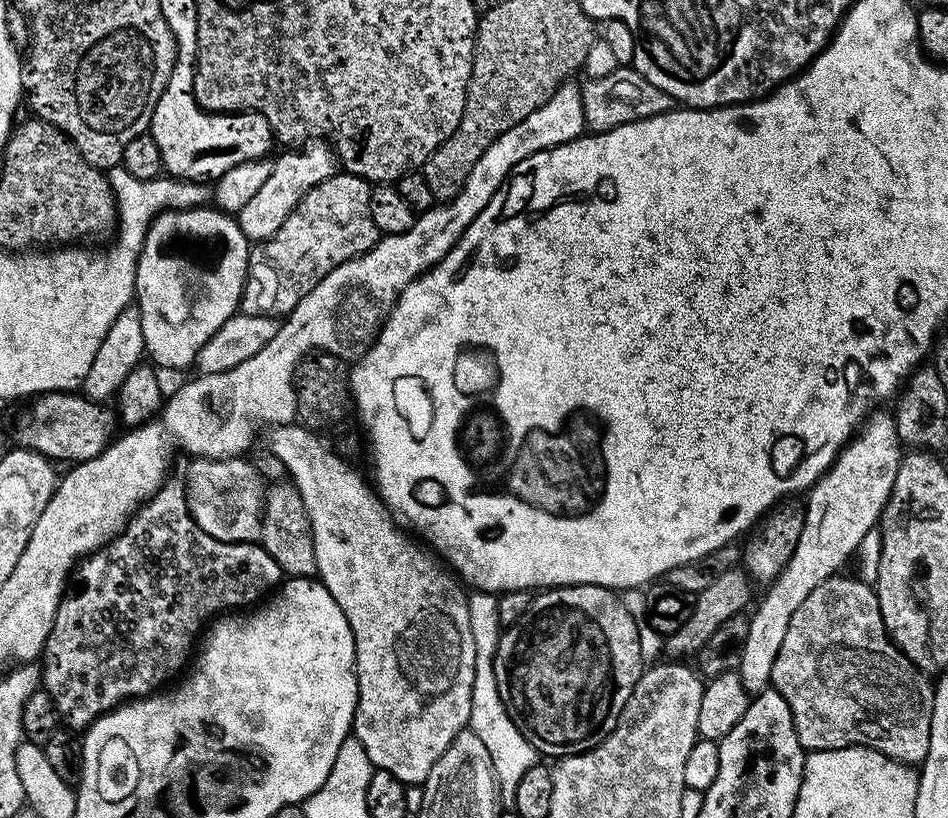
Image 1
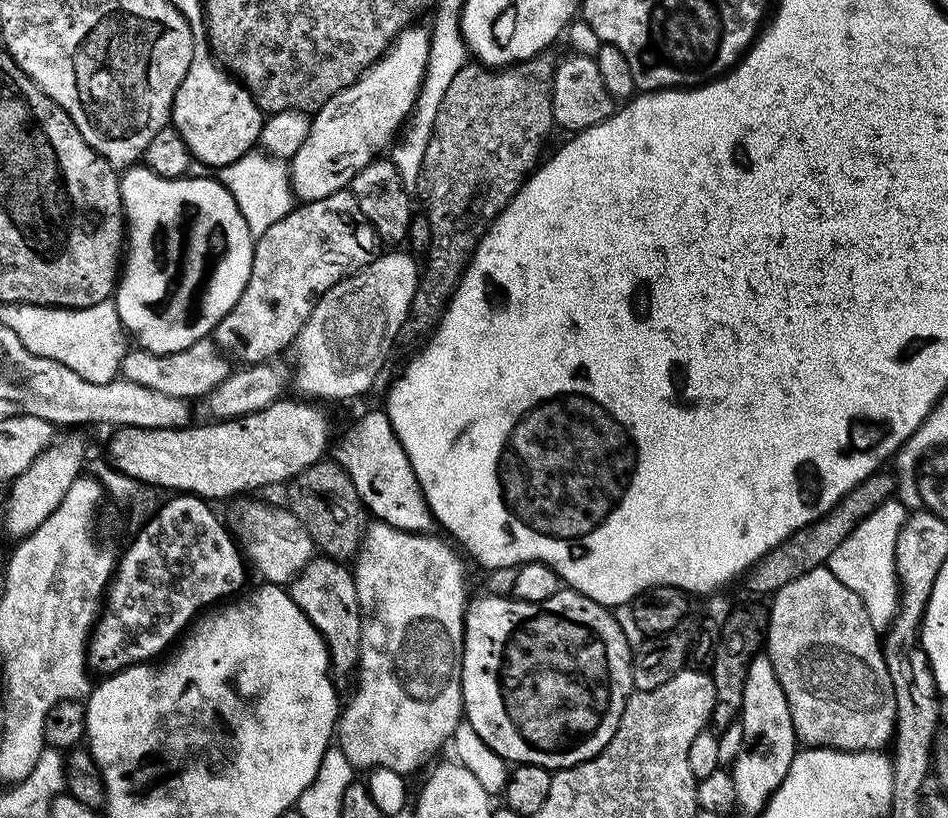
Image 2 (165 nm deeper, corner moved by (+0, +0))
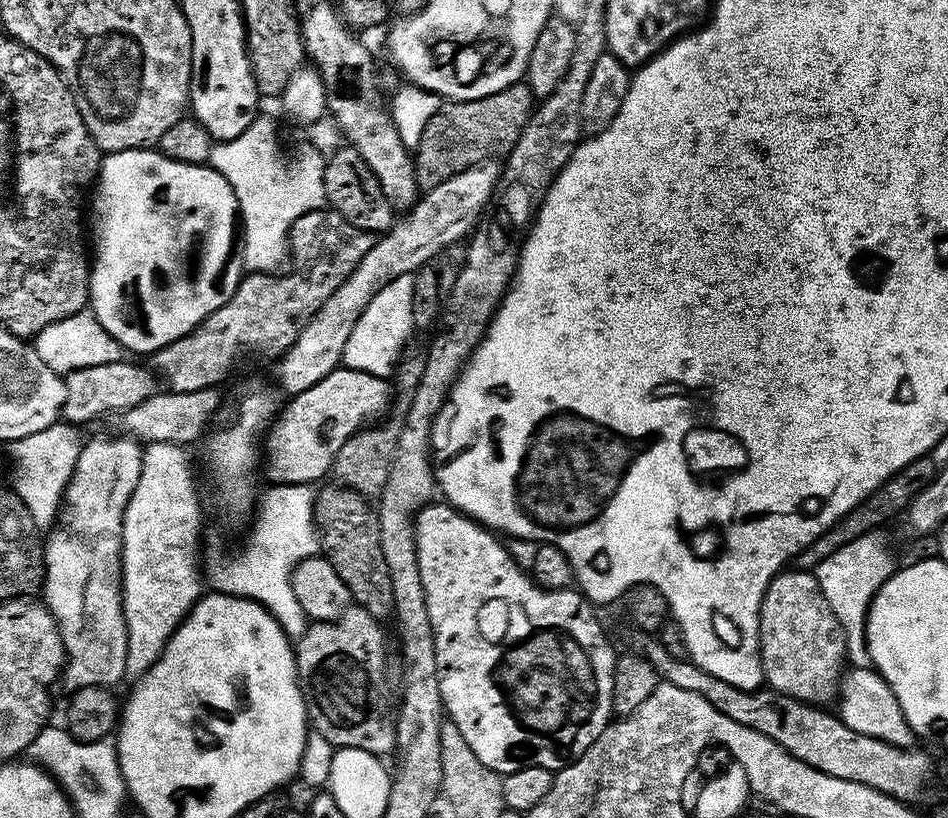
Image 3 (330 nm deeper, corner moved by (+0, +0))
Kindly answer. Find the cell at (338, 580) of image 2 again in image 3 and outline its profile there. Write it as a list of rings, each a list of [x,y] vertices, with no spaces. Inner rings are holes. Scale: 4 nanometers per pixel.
[[[350,606],[337,620],[317,620],[309,623],[300,638],[295,641],[294,651],[296,674],[308,703],[308,719],[311,727],[320,732],[336,748],[356,747],[384,758],[388,751],[391,753],[396,747],[396,733],[390,730],[390,716],[388,720],[388,668],[384,665],[384,632],[380,628],[382,628],[381,621],[372,617],[364,608]]]

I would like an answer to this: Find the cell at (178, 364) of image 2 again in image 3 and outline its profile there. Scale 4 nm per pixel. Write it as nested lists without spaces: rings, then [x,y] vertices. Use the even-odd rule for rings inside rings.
[[[123,359],[67,373],[64,376],[66,402],[62,413],[63,419],[73,426],[84,426],[87,420],[96,420],[107,412],[123,413],[124,409],[138,406],[146,402],[146,398],[156,395],[158,377],[155,371],[148,366],[143,368],[140,364],[128,363],[127,359]]]

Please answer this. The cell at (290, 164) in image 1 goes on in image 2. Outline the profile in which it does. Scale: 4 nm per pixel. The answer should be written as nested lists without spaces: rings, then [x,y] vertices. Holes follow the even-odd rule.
[[[416,27],[405,28],[376,63],[311,117],[310,134],[290,161],[292,194],[297,201],[330,198],[330,194],[345,191],[354,174],[389,147],[388,139],[393,135],[392,140],[412,115],[431,45],[429,29]]]

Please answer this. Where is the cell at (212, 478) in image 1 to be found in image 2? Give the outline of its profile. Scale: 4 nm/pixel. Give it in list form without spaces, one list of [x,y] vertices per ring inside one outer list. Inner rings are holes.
[[[252,504],[245,510],[240,526],[247,559],[251,567],[253,564],[264,575],[263,579],[267,583],[291,585],[297,574],[314,558],[314,545],[306,526],[289,512],[287,507],[263,508],[260,504]]]

